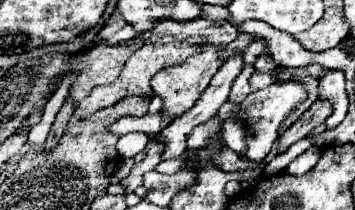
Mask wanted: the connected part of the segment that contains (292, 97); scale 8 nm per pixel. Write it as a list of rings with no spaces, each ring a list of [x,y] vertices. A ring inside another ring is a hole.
[[[253,73],[249,83],[251,83],[251,91],[253,93],[249,93],[247,99],[239,107],[239,119],[245,121],[245,143],[247,143],[247,149],[245,149],[243,157],[245,159],[265,159],[271,153],[273,143],[279,137],[281,123],[287,119],[287,115],[301,101],[307,99],[307,91],[303,89],[303,83],[297,83],[297,81],[273,83],[271,75],[259,75],[259,73]],[[261,87],[265,87],[265,89],[261,89]],[[255,89],[259,89],[259,91],[255,91]]]

